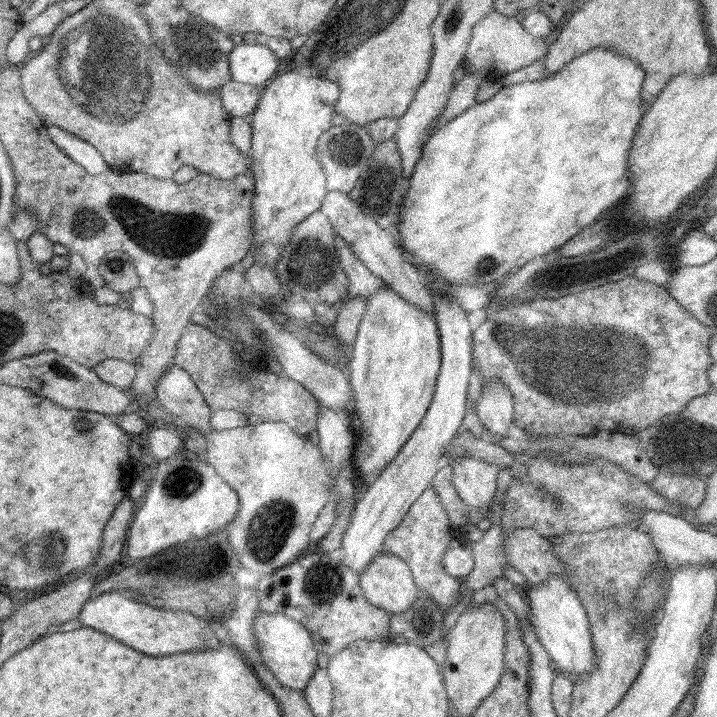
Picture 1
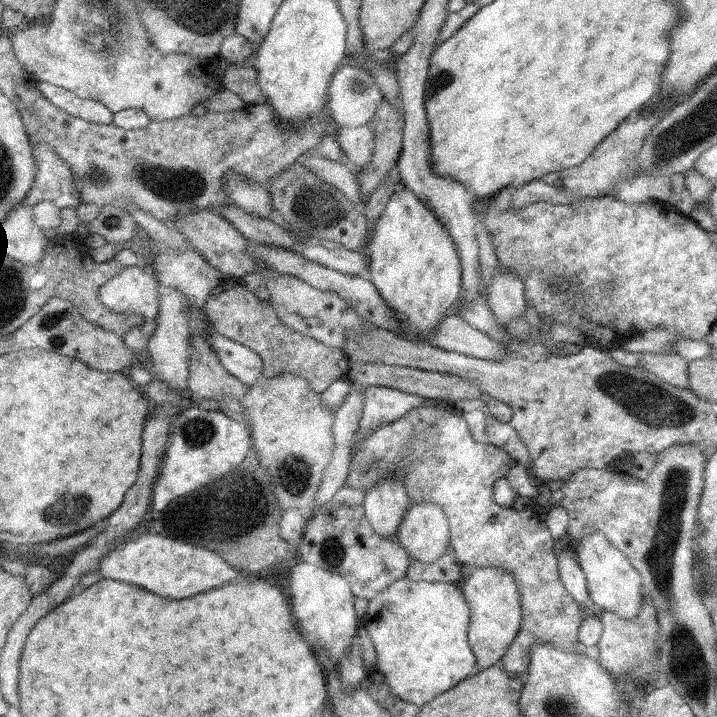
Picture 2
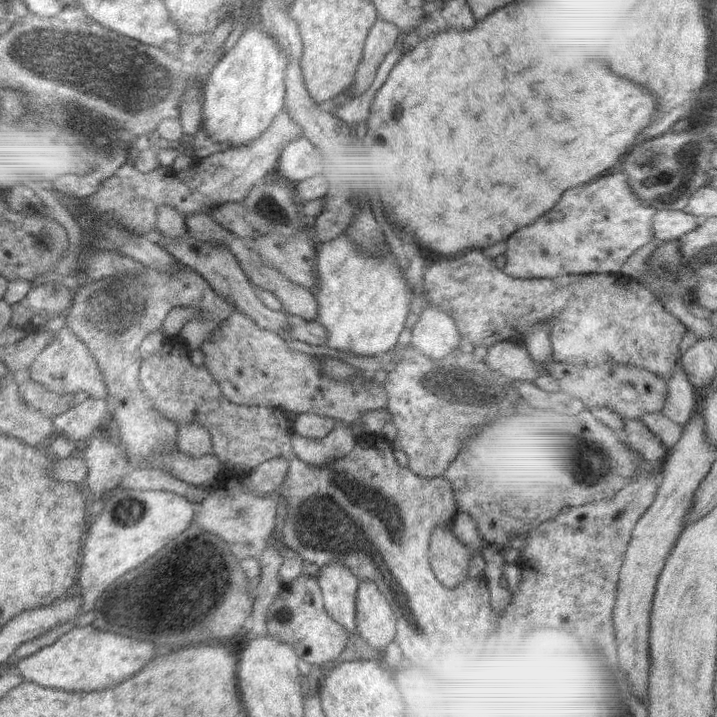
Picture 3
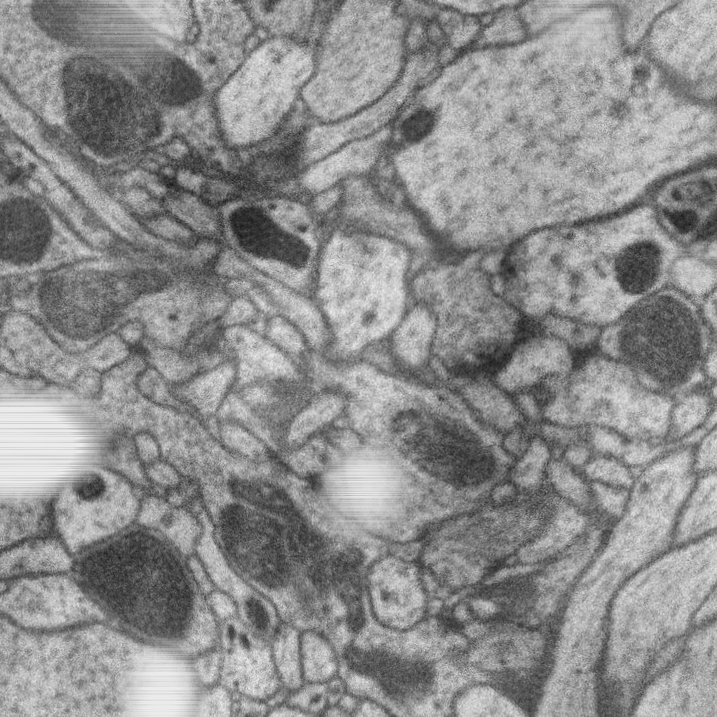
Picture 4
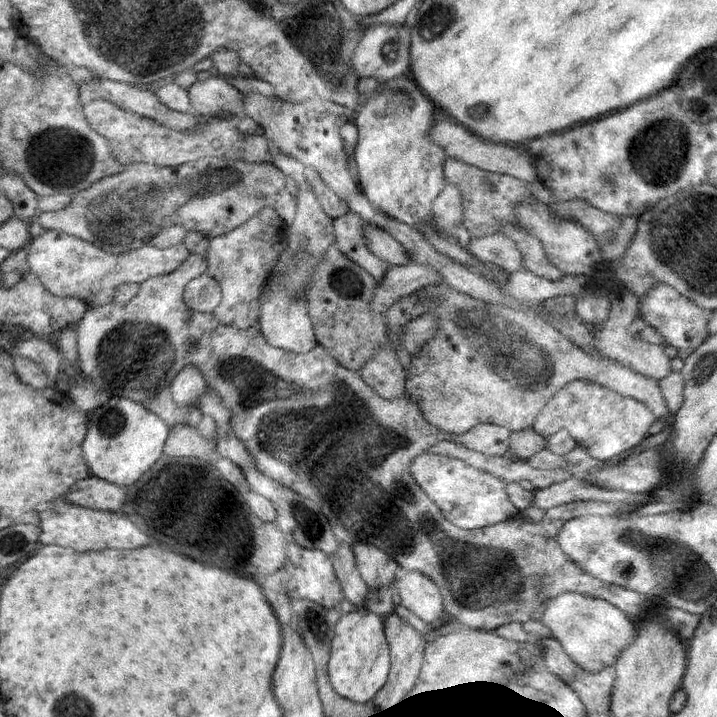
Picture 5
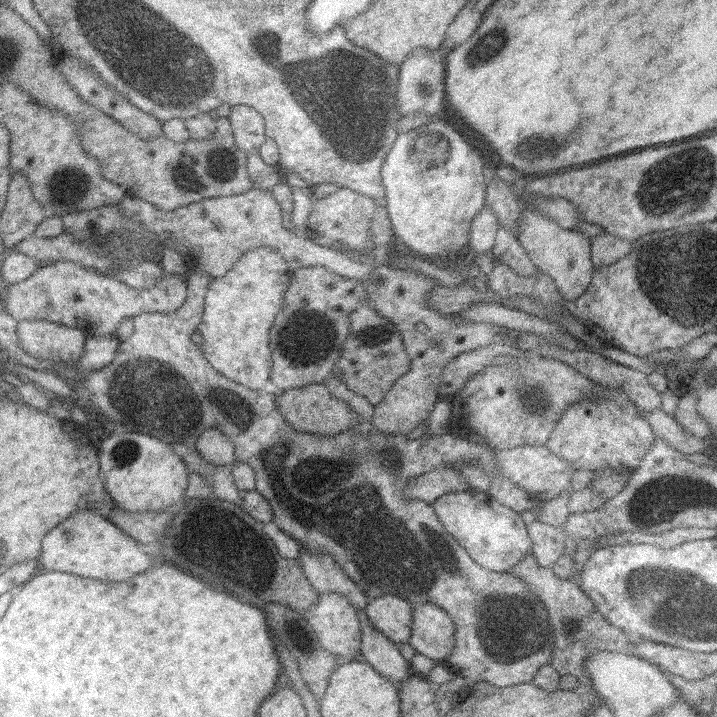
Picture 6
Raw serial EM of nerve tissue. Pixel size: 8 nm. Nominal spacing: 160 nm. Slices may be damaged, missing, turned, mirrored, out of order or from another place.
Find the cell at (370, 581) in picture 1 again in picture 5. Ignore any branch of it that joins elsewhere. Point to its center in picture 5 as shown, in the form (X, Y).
(377, 569)

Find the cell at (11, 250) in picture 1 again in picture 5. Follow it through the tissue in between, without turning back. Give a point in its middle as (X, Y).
(15, 234)

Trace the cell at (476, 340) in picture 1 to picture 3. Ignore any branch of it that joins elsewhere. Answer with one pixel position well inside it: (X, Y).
(597, 317)

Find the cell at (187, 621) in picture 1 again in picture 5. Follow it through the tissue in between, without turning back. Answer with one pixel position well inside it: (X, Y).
(82, 529)

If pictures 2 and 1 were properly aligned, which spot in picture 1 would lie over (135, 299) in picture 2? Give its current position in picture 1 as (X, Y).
(124, 345)

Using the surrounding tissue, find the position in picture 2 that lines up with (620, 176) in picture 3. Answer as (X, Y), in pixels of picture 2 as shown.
(688, 96)

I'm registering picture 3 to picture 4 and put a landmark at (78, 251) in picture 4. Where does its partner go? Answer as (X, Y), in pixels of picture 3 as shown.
(107, 253)

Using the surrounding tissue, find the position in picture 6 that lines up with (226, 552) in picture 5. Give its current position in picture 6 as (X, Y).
(231, 586)

